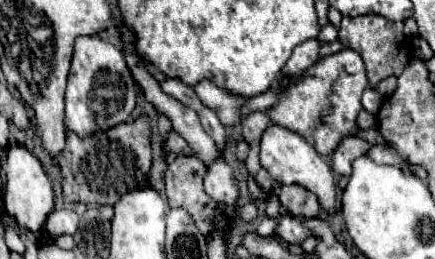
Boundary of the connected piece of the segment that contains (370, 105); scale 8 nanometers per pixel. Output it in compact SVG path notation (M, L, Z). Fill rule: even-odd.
M368 87L362 95L362 107L370 113L370 115L376 115L380 111L380 105L382 105L382 97L372 89Z

